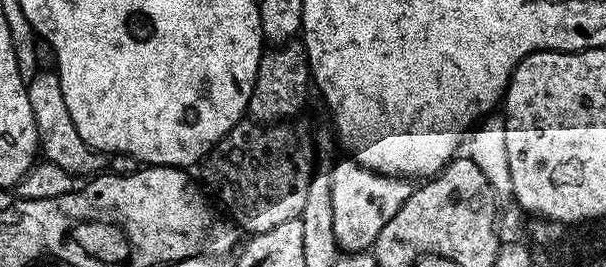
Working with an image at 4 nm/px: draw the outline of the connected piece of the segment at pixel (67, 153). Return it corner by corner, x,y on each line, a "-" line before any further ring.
37,71
36,75
29,77
26,91
32,107
32,114
36,119
39,149
43,157
73,176
79,176
79,174
88,176
99,171
104,164
103,157
91,149
80,136
80,132
77,131
76,124
73,123
72,116
68,113
68,106
64,101
57,71

